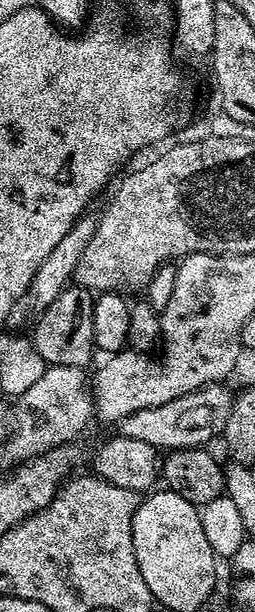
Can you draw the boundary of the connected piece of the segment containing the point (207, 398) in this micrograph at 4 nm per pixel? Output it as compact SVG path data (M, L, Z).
M224 383L209 384L191 394L171 398L171 402L163 402L163 406L135 410L135 414L127 414L123 422L123 435L127 438L139 438L139 442L147 442L158 450L200 448L208 445L208 440L216 432L217 435L224 433L227 414L231 414L234 393L228 392L225 387Z

